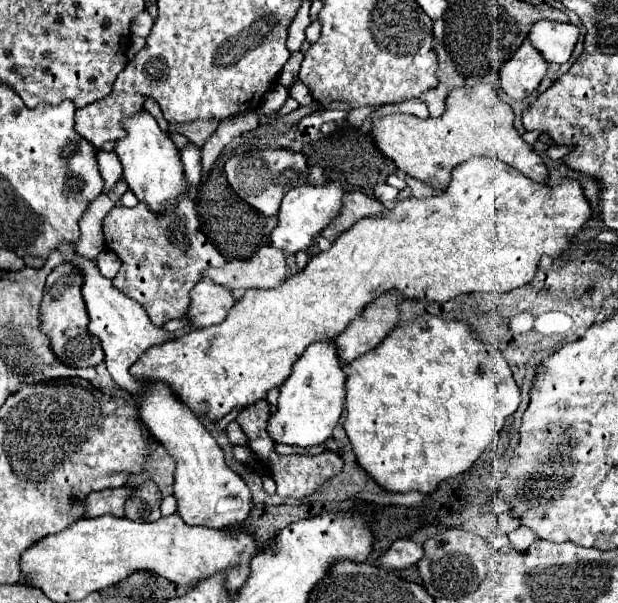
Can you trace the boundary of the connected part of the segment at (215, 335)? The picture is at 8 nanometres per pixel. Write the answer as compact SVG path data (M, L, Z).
M487 156L469 158L453 168L451 186L439 194L429 198L405 198L383 216L361 218L351 230L343 232L329 250L313 256L303 272L289 276L283 286L247 290L221 324L195 328L185 336L149 348L130 372L143 380L167 382L197 416L207 414L211 420L221 420L237 406L265 400L271 388L287 380L291 366L311 342L337 338L375 296L397 288L405 298L447 302L467 292L509 292L535 276L543 256L561 256L591 218L593 214L585 190L573 178L563 178L557 186L549 186L527 178L499 160Z

